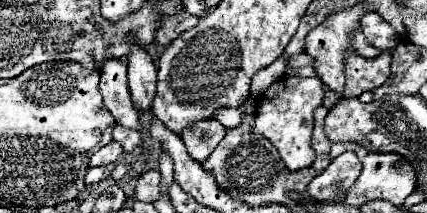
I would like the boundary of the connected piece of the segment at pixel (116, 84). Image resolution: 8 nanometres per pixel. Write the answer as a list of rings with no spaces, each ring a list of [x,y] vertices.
[[[107,58],[105,66],[99,70],[101,72],[101,82],[99,82],[99,92],[103,96],[105,106],[113,114],[115,122],[139,130],[139,112],[135,110],[135,104],[131,100],[129,84],[127,84],[127,66],[121,60]]]

